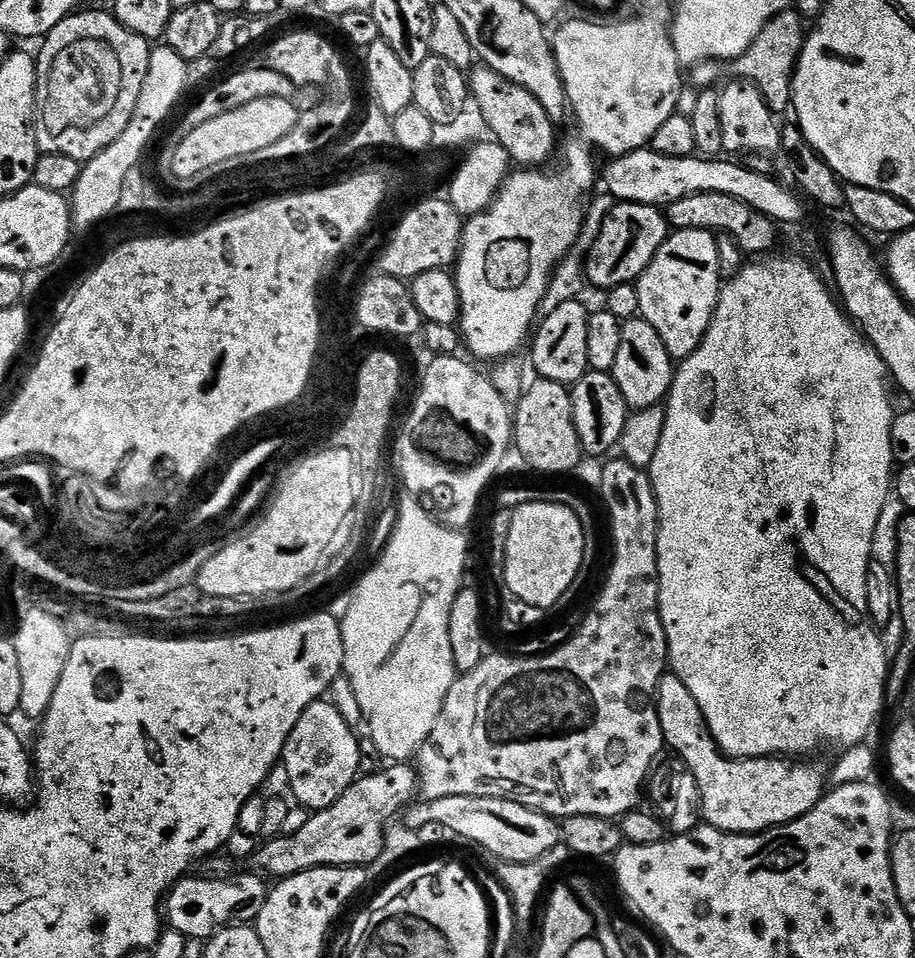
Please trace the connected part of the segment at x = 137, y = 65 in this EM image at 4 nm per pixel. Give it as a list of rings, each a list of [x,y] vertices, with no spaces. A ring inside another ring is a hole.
[[[77,10],[58,22],[54,30],[43,37],[36,57],[36,107],[34,109],[34,135],[41,153],[66,154],[81,162],[92,160],[106,146],[118,139],[136,109],[146,70],[148,69],[149,41],[126,30],[116,21],[111,11],[84,12]]]

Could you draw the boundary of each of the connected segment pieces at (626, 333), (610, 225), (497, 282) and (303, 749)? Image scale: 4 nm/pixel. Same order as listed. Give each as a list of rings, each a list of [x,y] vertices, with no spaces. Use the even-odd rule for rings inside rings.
[[[637,318],[623,321],[620,334],[618,356],[614,358],[610,375],[618,390],[622,390],[622,398],[632,410],[663,405],[667,401],[668,391],[672,389],[674,357],[666,350],[662,338],[658,338],[658,330],[654,330],[650,322]]]
[[[623,202],[617,203],[615,207],[613,212],[611,209],[605,215],[600,233],[585,255],[585,279],[591,287],[593,284],[601,290],[639,280],[646,266],[650,266],[654,254],[658,254],[658,250],[670,235],[665,213],[659,207]]]
[[[582,148],[579,152],[568,150],[565,152],[562,158],[562,170],[556,170],[554,172],[544,172],[548,170],[535,170],[532,168],[522,168],[512,173],[509,173],[504,180],[501,181],[498,191],[495,193],[494,199],[485,207],[483,210],[475,213],[471,217],[472,220],[463,225],[460,233],[460,239],[458,241],[458,255],[454,260],[454,287],[456,295],[458,297],[458,332],[462,337],[463,347],[469,348],[474,355],[477,356],[475,359],[480,360],[492,360],[491,362],[500,362],[505,358],[513,355],[512,351],[519,346],[529,337],[530,331],[533,329],[534,324],[531,324],[537,319],[538,309],[542,298],[546,294],[548,289],[548,283],[551,280],[551,275],[556,265],[570,252],[576,245],[576,240],[580,234],[580,229],[583,223],[584,212],[583,209],[579,208],[582,198],[589,192],[590,188],[594,184],[594,180],[598,178],[598,170],[594,168],[592,162],[592,154],[586,149]]]
[[[321,698],[311,704],[298,718],[294,730],[286,738],[282,769],[288,779],[288,788],[292,791],[291,799],[299,807],[321,812],[328,808],[360,776],[360,744],[356,741],[357,733],[342,720],[332,703]]]

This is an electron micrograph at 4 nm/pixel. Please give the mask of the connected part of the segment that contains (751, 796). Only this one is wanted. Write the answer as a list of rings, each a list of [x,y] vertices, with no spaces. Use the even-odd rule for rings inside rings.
[[[665,674],[660,679],[660,685],[656,691],[656,709],[658,710],[658,722],[662,726],[662,734],[664,735],[665,745],[669,749],[680,755],[680,760],[683,767],[694,778],[694,782],[698,782],[698,790],[700,791],[700,811],[702,813],[702,820],[709,828],[717,828],[723,832],[731,832],[733,834],[751,834],[754,832],[767,832],[769,828],[777,828],[780,824],[789,824],[790,821],[798,819],[802,814],[806,814],[811,808],[817,804],[820,797],[826,792],[826,776],[825,773],[820,773],[818,769],[812,764],[804,764],[808,762],[801,762],[796,758],[777,758],[776,756],[754,756],[751,758],[729,758],[725,753],[720,751],[716,740],[712,736],[712,732],[708,729],[706,718],[702,714],[702,710],[698,706],[698,702],[694,698],[694,694],[690,694],[690,690],[686,690],[683,682],[674,674]]]

